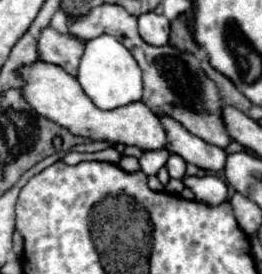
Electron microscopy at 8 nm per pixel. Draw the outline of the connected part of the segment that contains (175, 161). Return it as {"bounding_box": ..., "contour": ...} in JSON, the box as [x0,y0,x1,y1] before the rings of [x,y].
{"bounding_box":[166,154,186,178],"contour":[[[170,154],[168,162],[166,162],[166,168],[168,168],[168,172],[170,172],[170,178],[184,178],[186,162],[184,162],[178,154]]]}

